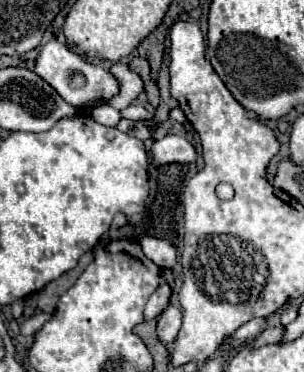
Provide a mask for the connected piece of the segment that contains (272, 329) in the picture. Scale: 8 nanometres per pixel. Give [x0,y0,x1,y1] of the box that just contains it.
[253,326,285,348]

